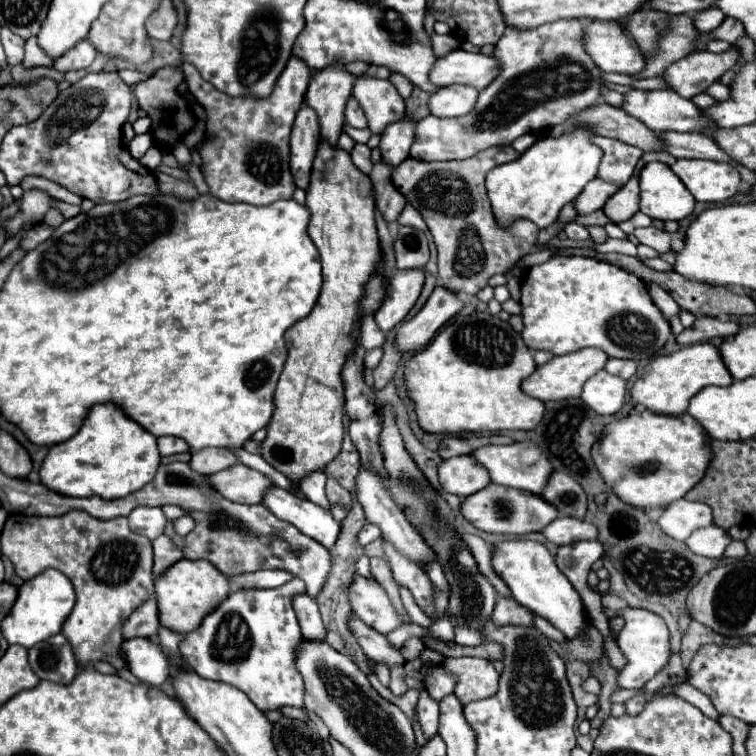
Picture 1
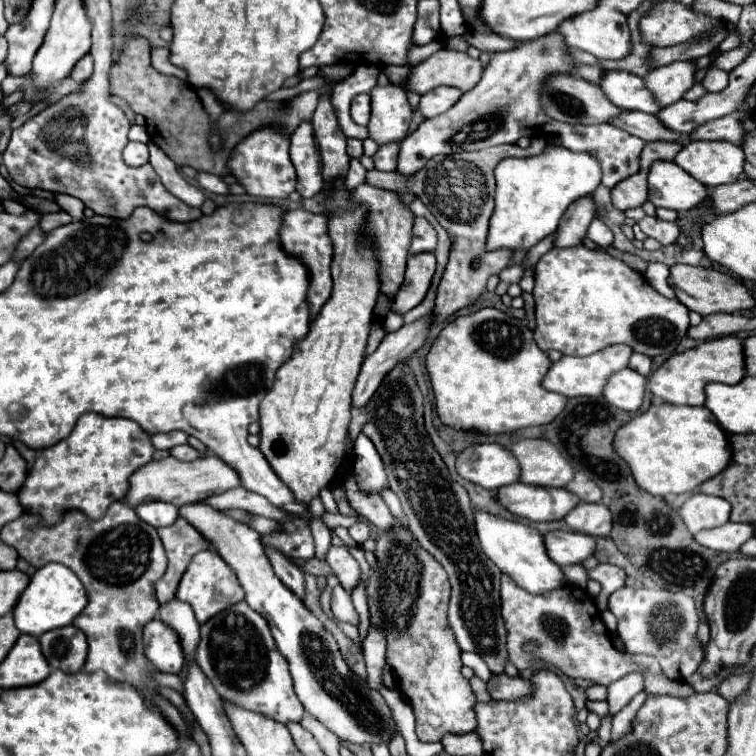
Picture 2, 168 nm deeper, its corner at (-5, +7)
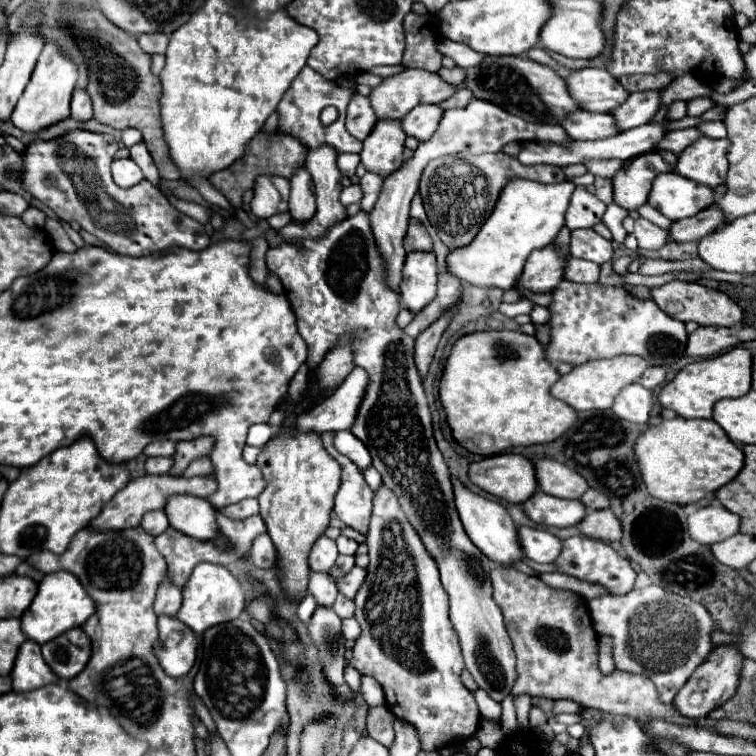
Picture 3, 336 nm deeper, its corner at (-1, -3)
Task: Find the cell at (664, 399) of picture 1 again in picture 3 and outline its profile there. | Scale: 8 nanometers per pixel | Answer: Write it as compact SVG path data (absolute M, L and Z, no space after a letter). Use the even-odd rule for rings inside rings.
M734 347L718 357L702 359L686 365L658 395L662 407L676 411L686 419L712 419L712 407L722 397L742 397L752 385L752 353L744 347Z

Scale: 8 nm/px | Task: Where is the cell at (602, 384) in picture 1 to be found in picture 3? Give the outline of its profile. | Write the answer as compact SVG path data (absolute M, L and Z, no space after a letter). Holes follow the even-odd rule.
M632 383L618 393L612 411L620 419L626 419L632 423L646 423L650 417L652 405L654 405L652 391L648 391L640 383Z

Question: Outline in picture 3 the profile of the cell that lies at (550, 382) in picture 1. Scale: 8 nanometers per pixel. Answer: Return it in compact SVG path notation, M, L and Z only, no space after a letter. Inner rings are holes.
M620 355L612 359L598 359L598 361L594 359L590 363L582 363L574 367L568 375L562 375L560 381L552 387L552 395L568 403L576 411L594 411L594 409L604 411L614 405L614 399L622 387L636 383L642 377L642 371L646 371L646 367L648 367L646 359L634 355Z

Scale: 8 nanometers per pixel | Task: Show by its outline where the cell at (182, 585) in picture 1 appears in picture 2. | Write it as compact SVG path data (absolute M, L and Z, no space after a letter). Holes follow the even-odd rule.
M206 549L206 551L200 551L192 557L186 573L180 579L176 599L190 603L198 623L206 623L210 617L214 617L222 609L228 609L230 605L242 601L244 599L244 589L240 587L234 571L226 565L226 561L216 551Z

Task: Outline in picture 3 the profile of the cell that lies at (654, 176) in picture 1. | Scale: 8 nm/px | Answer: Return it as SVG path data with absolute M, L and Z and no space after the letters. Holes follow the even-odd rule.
M662 173L654 179L648 203L670 221L694 217L704 207L714 205L714 189L702 187L678 173Z

